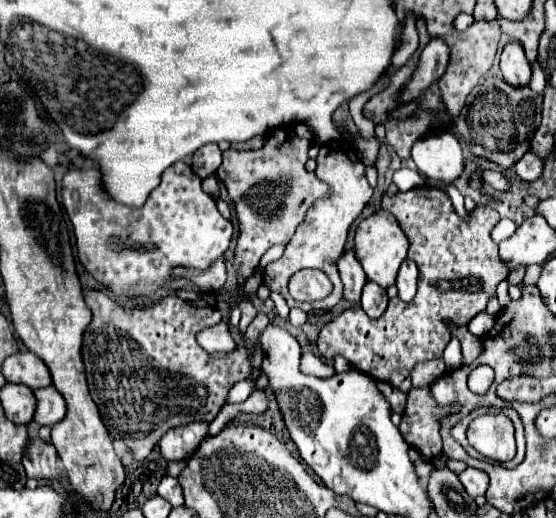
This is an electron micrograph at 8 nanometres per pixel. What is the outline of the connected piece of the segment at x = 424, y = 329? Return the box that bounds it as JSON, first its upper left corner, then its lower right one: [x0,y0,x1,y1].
[317,186,509,394]

